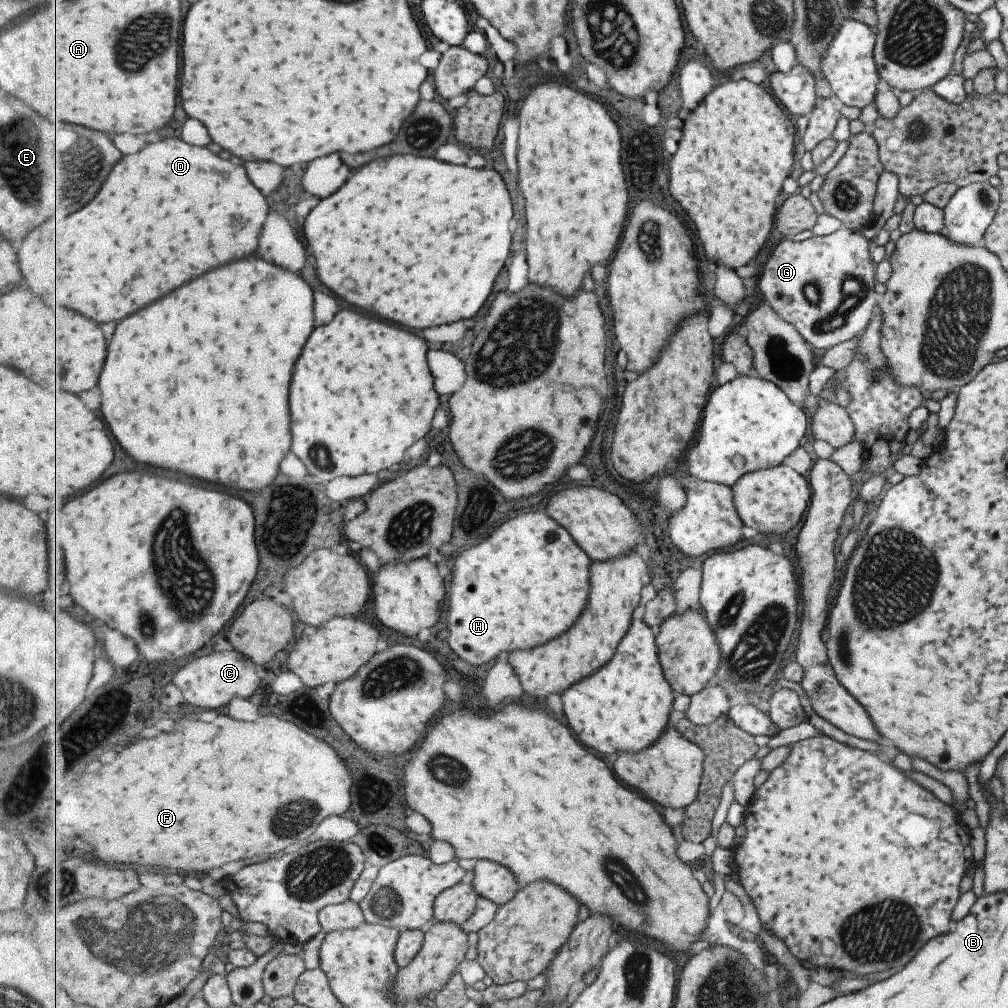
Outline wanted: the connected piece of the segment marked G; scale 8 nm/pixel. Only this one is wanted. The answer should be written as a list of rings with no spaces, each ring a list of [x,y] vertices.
[[[845,228],[837,229],[828,235],[813,235],[804,241],[784,240],[776,246],[770,259],[766,262],[759,287],[764,298],[768,300],[768,304],[776,309],[786,321],[793,323],[797,327],[797,330],[805,337],[805,340],[808,340],[817,352],[827,351],[828,348],[853,338],[855,334],[859,334],[866,327],[869,318],[871,318],[871,312],[875,308],[875,294],[873,294],[873,282],[875,280],[873,280],[873,264],[869,260],[869,250],[870,244],[861,231],[852,231]]]

